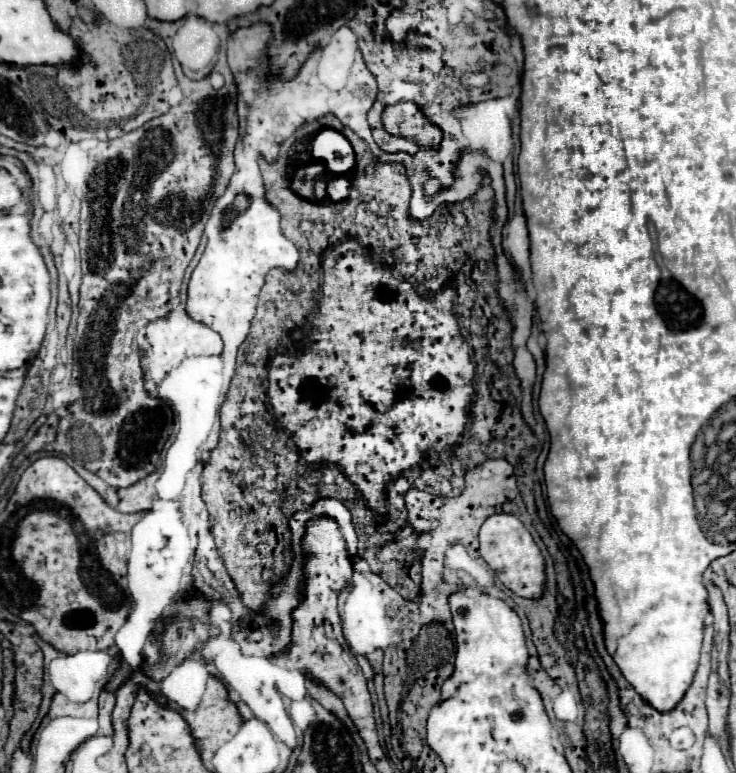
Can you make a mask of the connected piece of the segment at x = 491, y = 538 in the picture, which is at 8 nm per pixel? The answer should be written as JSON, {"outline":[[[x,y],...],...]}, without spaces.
{"outline":[[[494,514],[480,528],[480,554],[488,566],[496,572],[500,582],[508,586],[516,596],[542,598],[546,590],[546,562],[536,546],[532,534],[512,514]]]}

